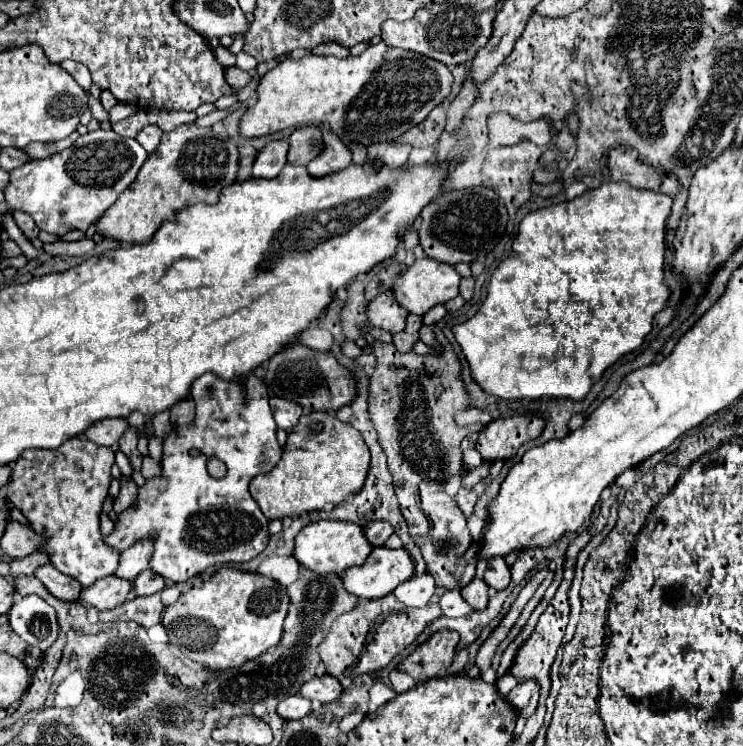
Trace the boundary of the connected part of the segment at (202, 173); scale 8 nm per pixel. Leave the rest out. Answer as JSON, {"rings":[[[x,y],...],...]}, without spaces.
{"rings":[[[187,123],[163,133],[159,147],[145,159],[133,185],[95,223],[97,233],[127,245],[147,243],[161,223],[175,221],[175,213],[181,209],[195,203],[217,203],[221,189],[231,185],[237,177],[237,161],[239,153],[235,143],[217,137],[211,127],[199,129],[195,123]]]}

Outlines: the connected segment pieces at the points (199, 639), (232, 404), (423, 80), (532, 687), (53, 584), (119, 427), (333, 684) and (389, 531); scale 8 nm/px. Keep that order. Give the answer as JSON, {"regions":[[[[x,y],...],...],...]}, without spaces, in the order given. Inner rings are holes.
{"regions":[[[[223,567],[211,579],[207,579],[201,587],[193,587],[181,593],[173,605],[165,607],[161,621],[169,635],[169,643],[179,647],[187,659],[213,671],[225,671],[225,669],[241,667],[245,661],[263,655],[269,647],[275,647],[279,643],[287,607],[289,607],[287,591],[277,581],[257,573]]],[[[205,373],[191,385],[191,397],[197,405],[197,413],[191,425],[175,427],[163,439],[161,457],[161,477],[151,477],[137,489],[137,499],[131,507],[117,513],[115,529],[111,535],[103,537],[105,545],[117,549],[119,553],[133,547],[143,537],[153,539],[153,555],[149,559],[149,569],[161,577],[181,583],[207,567],[217,563],[243,563],[257,557],[269,541],[269,519],[261,513],[257,501],[249,493],[249,481],[261,473],[269,473],[281,459],[281,445],[277,443],[273,413],[269,407],[269,393],[265,383],[249,373],[245,381],[221,381],[215,373]],[[207,457],[217,457],[227,465],[227,475],[223,479],[213,479],[207,473]]],[[[385,43],[369,45],[357,57],[315,57],[305,55],[301,59],[287,59],[279,63],[275,69],[267,71],[257,85],[257,101],[251,105],[239,119],[239,133],[243,137],[263,137],[277,133],[289,127],[303,127],[303,125],[329,125],[329,129],[343,139],[343,143],[351,145],[373,145],[383,141],[395,141],[411,127],[419,125],[431,109],[435,109],[451,91],[453,75],[451,71],[433,61],[425,55],[393,49]]],[[[525,681],[507,693],[509,705],[513,705],[513,709],[517,709],[517,717],[523,719],[535,713],[537,699],[539,699],[539,685],[535,681]]],[[[41,565],[35,569],[33,573],[51,595],[55,595],[61,601],[77,601],[81,585],[69,577],[65,577],[63,573],[59,573],[53,565]]],[[[115,417],[115,419],[99,421],[97,425],[89,425],[89,429],[85,431],[85,437],[97,445],[111,447],[115,441],[119,441],[119,437],[123,435],[125,429],[127,429],[127,419]]],[[[323,675],[323,677],[315,677],[311,681],[307,681],[301,689],[299,689],[301,697],[309,699],[309,701],[319,701],[319,703],[331,703],[335,699],[341,697],[343,687],[341,683],[331,677],[331,675]]],[[[373,521],[365,527],[365,537],[373,547],[381,547],[393,535],[393,527],[387,521]]]]}

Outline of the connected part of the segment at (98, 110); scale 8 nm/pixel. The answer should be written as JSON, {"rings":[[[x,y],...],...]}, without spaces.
{"rings":[[[86,91],[88,98],[87,106],[90,108],[93,118],[97,119],[100,123],[109,121],[109,113],[103,109],[99,100],[96,100],[89,91]]]}

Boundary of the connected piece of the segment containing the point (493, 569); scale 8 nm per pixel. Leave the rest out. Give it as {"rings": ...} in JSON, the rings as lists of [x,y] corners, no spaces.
{"rings":[[[493,557],[485,569],[485,583],[497,591],[505,589],[509,585],[509,567],[501,557]]]}

